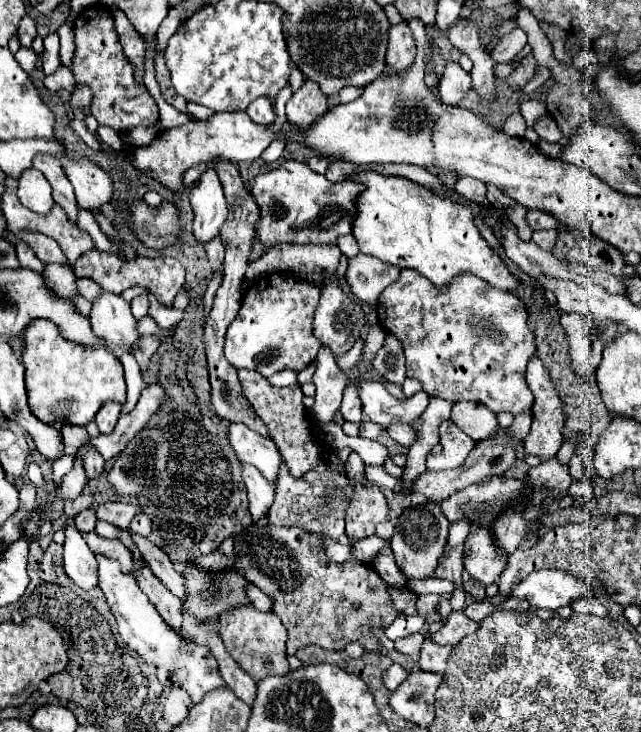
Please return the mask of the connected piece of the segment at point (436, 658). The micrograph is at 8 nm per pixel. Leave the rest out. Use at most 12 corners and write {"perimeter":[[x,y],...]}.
{"perimeter":[[425,640],[419,668],[445,674],[453,646]]}

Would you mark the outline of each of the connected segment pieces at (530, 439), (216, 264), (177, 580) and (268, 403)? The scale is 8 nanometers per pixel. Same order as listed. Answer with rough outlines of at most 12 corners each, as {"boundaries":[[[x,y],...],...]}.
{"boundaries":[[[529,360],[535,396],[527,454],[549,460],[563,444],[563,410],[547,368]],[[219,236],[205,244],[215,273],[223,264],[225,247]],[[129,530],[149,568],[173,594],[183,598],[183,576],[149,538]],[[239,370],[243,394],[267,424],[293,478],[329,446],[299,386],[277,388]]]}

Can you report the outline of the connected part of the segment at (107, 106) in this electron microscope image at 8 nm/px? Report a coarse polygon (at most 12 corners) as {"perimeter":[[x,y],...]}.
{"perimeter":[[113,12],[73,22],[77,84],[91,114],[125,134],[153,126],[155,100],[135,82]]}

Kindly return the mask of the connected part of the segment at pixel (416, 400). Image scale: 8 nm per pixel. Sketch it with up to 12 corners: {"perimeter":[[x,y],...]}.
{"perimeter":[[361,382],[363,414],[381,426],[413,426],[425,392],[399,400],[379,382]]}

